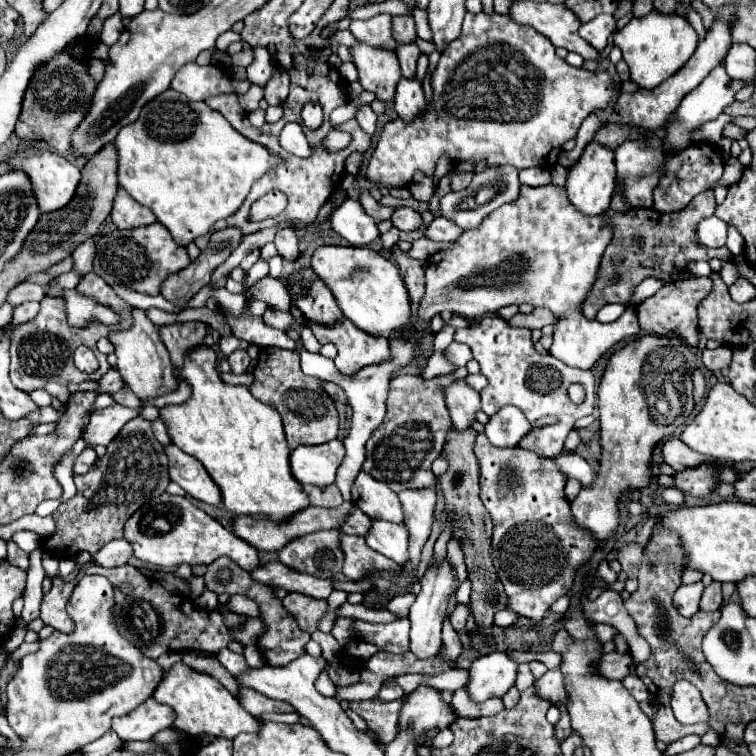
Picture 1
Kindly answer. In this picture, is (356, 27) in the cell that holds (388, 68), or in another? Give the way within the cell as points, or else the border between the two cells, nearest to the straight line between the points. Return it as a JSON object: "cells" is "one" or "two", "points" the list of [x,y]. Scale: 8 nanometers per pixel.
{"cells":"two","points":[[357,42],[363,42],[364,44],[370,45],[372,48],[375,49],[384,49],[387,51],[396,52]]}

